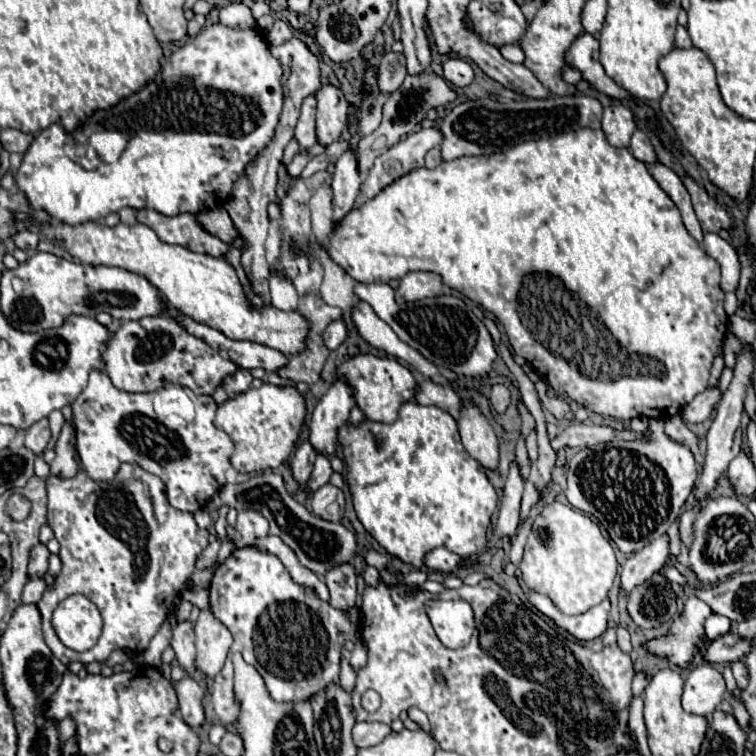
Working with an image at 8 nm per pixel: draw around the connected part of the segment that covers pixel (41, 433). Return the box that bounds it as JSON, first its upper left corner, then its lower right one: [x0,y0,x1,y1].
[24,417,50,455]

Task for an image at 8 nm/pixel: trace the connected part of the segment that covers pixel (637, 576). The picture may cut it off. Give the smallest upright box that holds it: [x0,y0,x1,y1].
[622,535,668,595]

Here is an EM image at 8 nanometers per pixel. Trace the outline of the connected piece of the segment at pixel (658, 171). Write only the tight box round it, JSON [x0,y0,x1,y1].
[650,163,702,241]

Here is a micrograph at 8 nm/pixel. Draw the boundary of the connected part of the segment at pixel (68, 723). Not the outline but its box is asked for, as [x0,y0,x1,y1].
[58,719,76,747]

